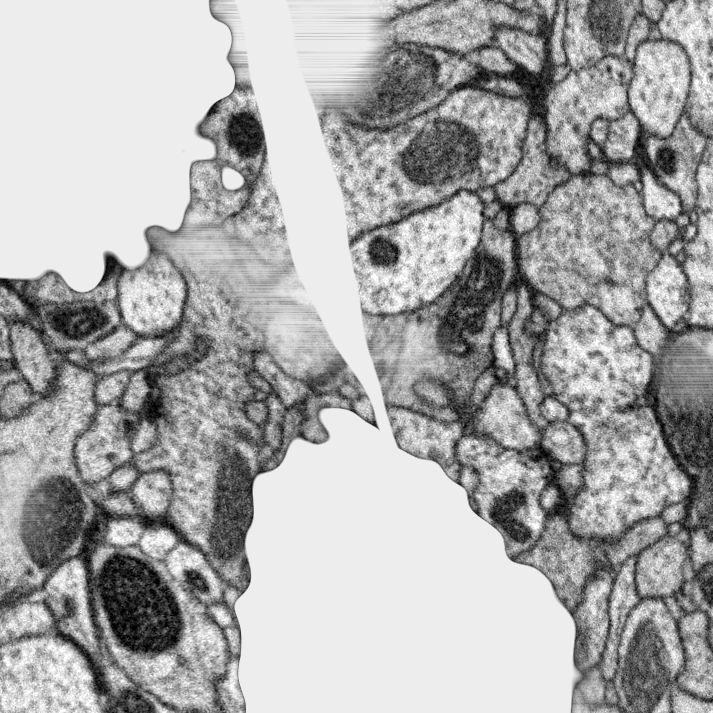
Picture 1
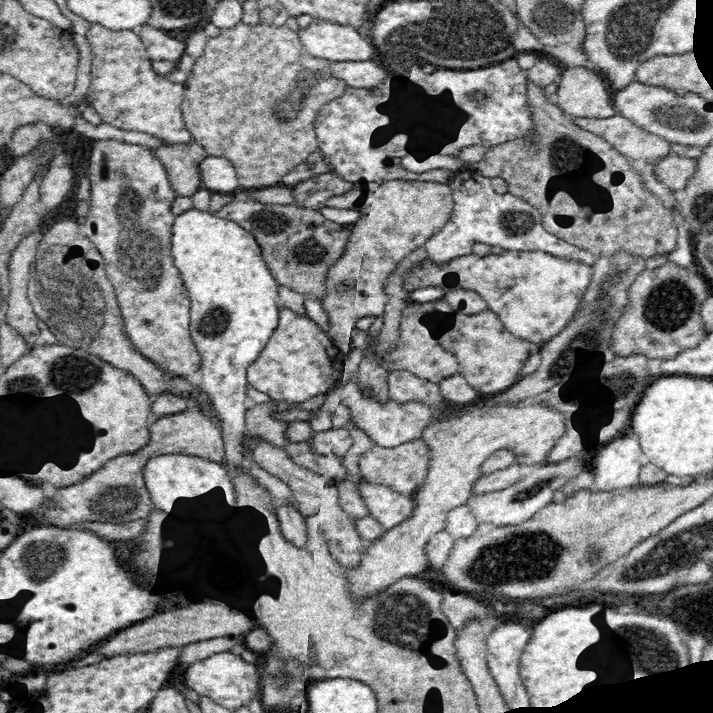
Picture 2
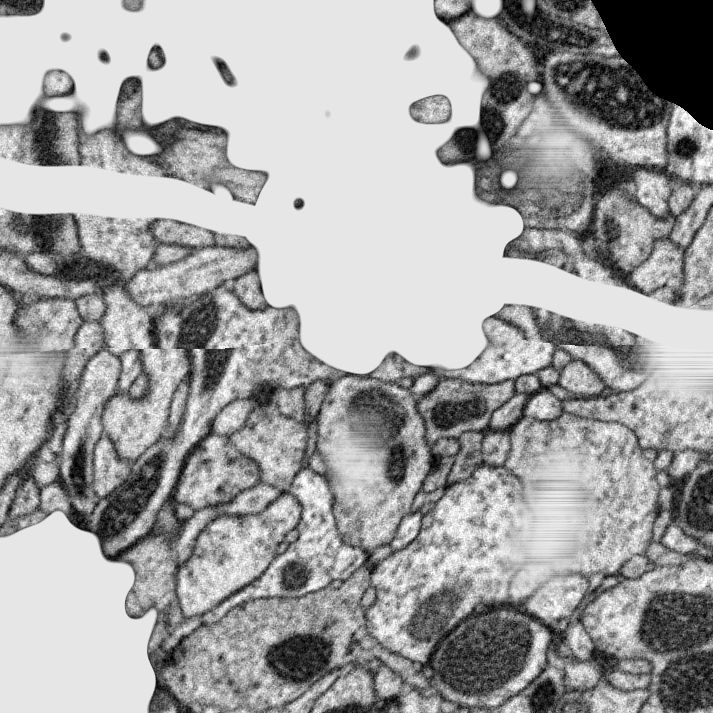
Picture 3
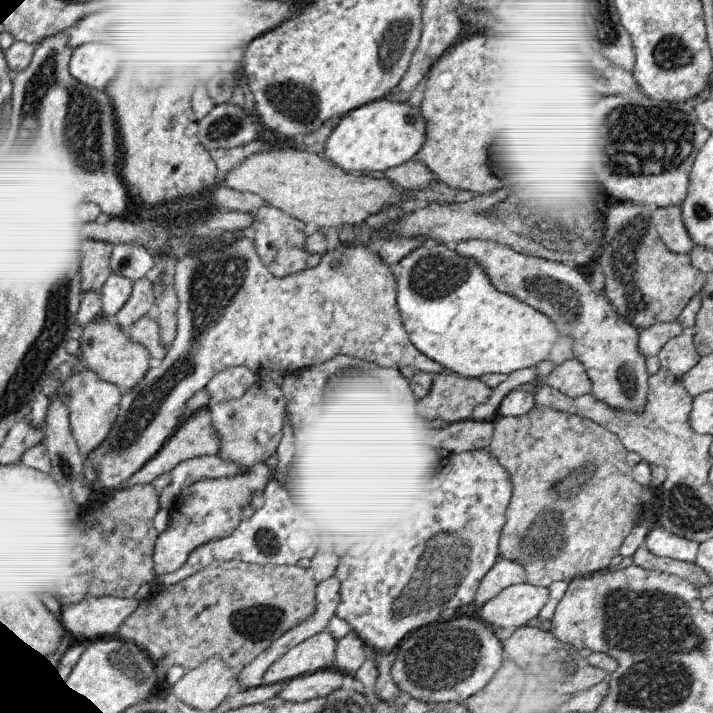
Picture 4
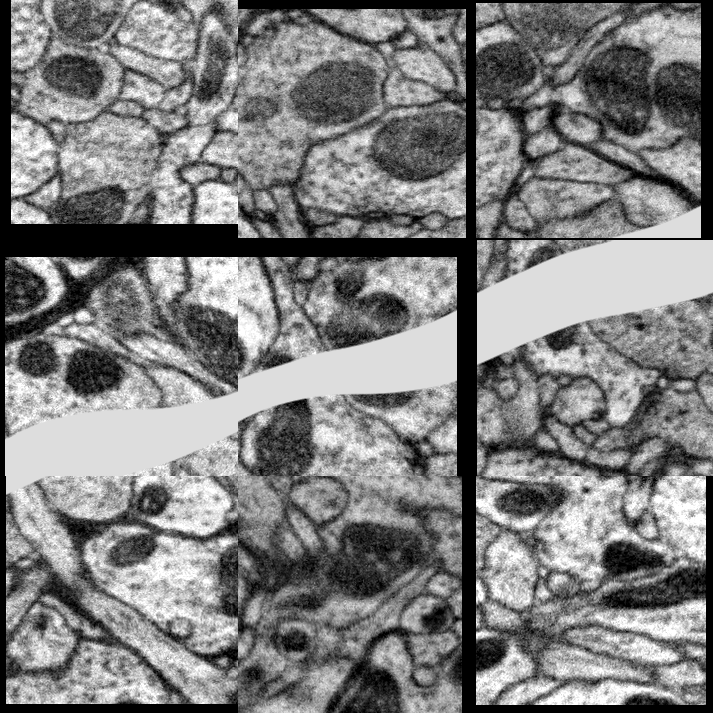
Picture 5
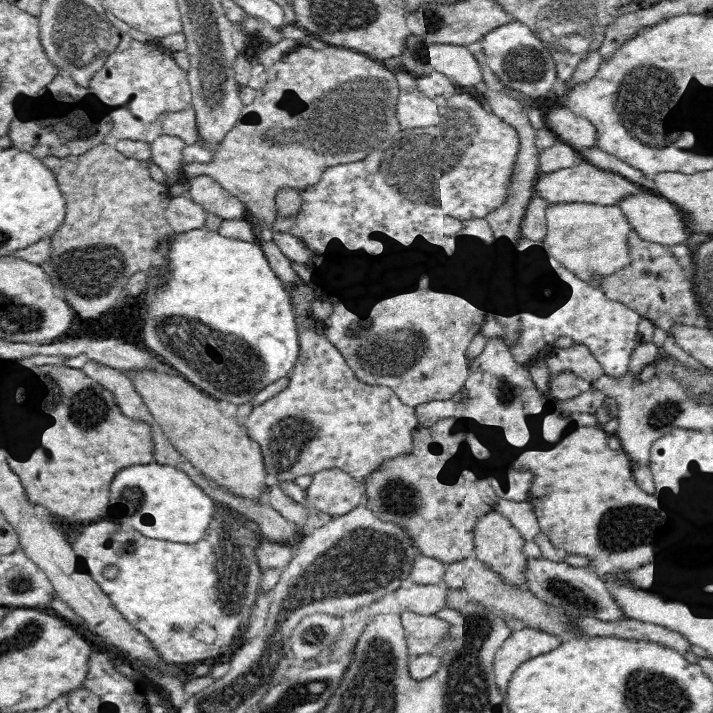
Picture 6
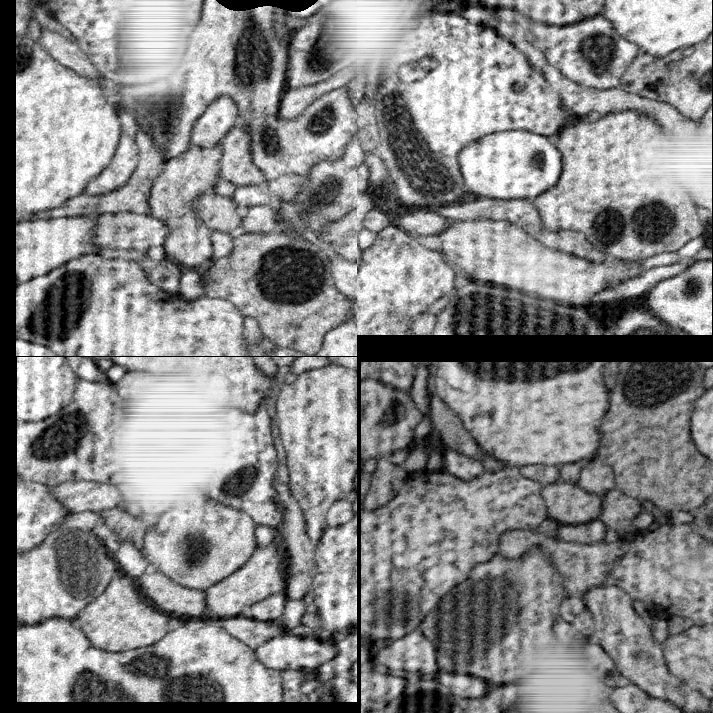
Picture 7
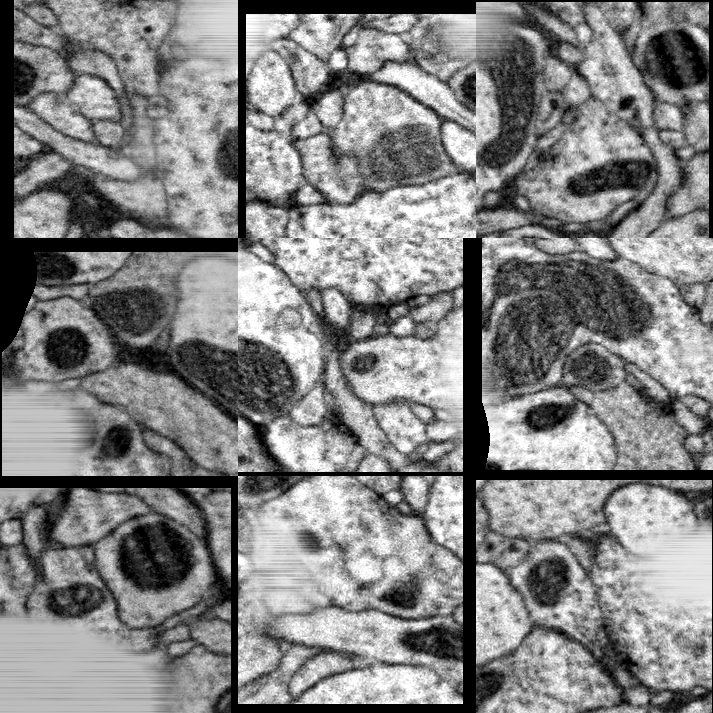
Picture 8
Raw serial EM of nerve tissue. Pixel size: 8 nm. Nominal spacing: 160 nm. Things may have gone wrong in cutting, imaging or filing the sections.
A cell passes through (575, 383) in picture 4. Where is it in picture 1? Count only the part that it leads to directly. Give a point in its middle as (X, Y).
(533, 178)

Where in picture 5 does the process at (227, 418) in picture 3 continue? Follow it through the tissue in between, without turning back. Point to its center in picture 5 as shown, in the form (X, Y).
(447, 473)

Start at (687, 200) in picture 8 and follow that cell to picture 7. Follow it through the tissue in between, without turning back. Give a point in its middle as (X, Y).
(183, 178)

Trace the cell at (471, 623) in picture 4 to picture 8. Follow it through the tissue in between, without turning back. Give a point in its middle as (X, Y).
(90, 96)

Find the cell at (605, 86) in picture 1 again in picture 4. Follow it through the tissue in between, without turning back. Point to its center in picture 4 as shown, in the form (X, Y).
(688, 505)

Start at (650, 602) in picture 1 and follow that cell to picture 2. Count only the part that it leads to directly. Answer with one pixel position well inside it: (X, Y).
(694, 121)

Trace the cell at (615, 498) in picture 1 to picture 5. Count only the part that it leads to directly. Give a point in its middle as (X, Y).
(418, 161)

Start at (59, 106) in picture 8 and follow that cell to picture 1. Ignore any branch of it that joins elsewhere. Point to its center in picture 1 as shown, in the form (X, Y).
(668, 295)

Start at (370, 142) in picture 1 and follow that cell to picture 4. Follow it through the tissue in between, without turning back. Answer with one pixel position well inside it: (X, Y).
(604, 344)

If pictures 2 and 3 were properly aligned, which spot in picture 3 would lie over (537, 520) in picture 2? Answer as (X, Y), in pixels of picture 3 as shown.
(65, 392)

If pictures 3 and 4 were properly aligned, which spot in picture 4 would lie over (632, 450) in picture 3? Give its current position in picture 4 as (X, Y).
(613, 454)

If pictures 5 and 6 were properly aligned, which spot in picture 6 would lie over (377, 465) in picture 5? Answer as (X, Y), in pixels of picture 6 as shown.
(389, 439)

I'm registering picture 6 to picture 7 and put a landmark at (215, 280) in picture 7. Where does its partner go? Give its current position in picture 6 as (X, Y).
(474, 499)

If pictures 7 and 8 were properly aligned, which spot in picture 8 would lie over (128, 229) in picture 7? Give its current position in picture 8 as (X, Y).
(323, 625)

